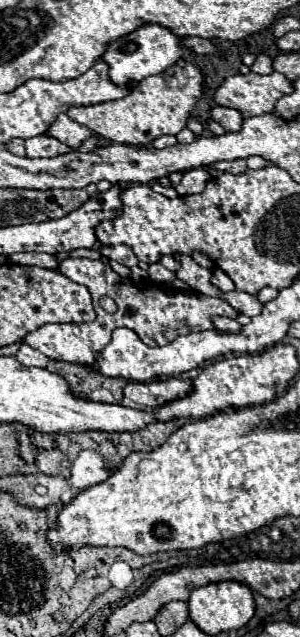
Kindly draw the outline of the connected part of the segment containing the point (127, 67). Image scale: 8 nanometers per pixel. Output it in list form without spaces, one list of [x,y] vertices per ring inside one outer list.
[[[147,24],[137,28],[135,32],[121,36],[113,42],[107,44],[107,50],[103,52],[101,60],[109,66],[109,80],[117,86],[137,86],[143,78],[155,76],[175,64],[183,56],[183,48],[179,48],[179,40],[171,30],[157,26],[157,24]]]

